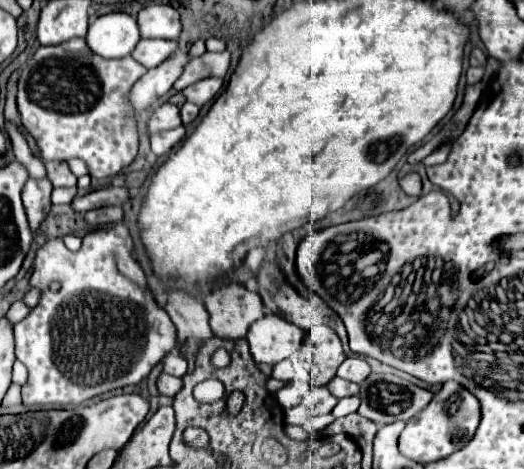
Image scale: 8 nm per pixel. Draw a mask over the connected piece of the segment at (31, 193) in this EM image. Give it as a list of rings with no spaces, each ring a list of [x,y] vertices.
[[[29,177],[29,181],[23,187],[23,193],[21,193],[23,195],[23,205],[25,205],[29,225],[31,225],[33,231],[41,225],[41,221],[45,219],[45,215],[51,209],[51,199],[49,199],[51,191],[53,191],[53,185],[47,177],[43,177],[41,181]]]

